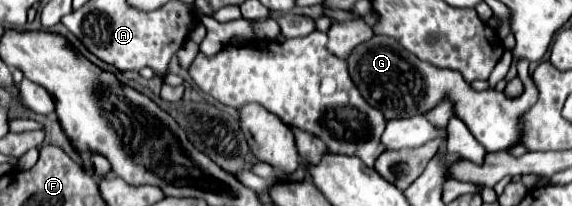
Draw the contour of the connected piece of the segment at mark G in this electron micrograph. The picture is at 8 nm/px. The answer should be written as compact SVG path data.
M373 35L367 43L361 43L359 47L355 47L353 53L349 55L347 65L349 65L349 75L353 83L359 87L361 95L373 107L377 107L385 115L385 119L423 115L429 109L433 109L445 95L449 95L457 117L463 119L471 135L489 153L509 151L511 147L521 143L523 139L521 117L537 101L537 87L531 79L529 63L525 61L519 65L519 77L525 85L525 91L519 97L507 97L505 93L497 93L491 89L477 93L469 87L469 83L463 81L461 73L431 67L429 63L405 51L395 39L389 39L385 35Z

